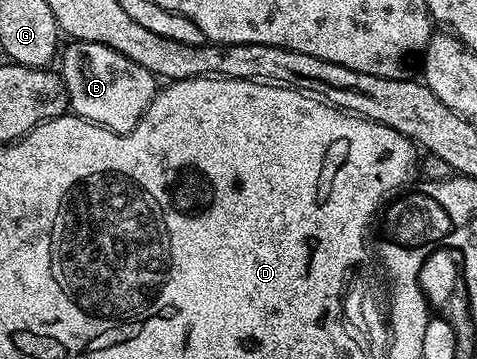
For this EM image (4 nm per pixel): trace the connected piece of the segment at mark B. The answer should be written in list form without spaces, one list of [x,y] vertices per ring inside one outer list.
[[[81,40],[69,43],[69,48],[63,49],[62,58],[64,54],[64,61],[58,64],[58,71],[64,78],[64,88],[68,91],[68,103],[71,111],[75,115],[80,116],[84,120],[89,120],[91,124],[97,124],[103,128],[108,128],[112,132],[129,132],[134,130],[134,126],[142,118],[142,114],[150,106],[150,102],[155,98],[158,91],[157,77],[152,75],[150,70],[146,70],[142,66],[138,66],[138,62],[130,62],[130,58],[126,58],[126,54],[118,54],[118,50],[110,50],[110,46],[102,46],[101,44],[91,44],[90,42],[82,42]]]

